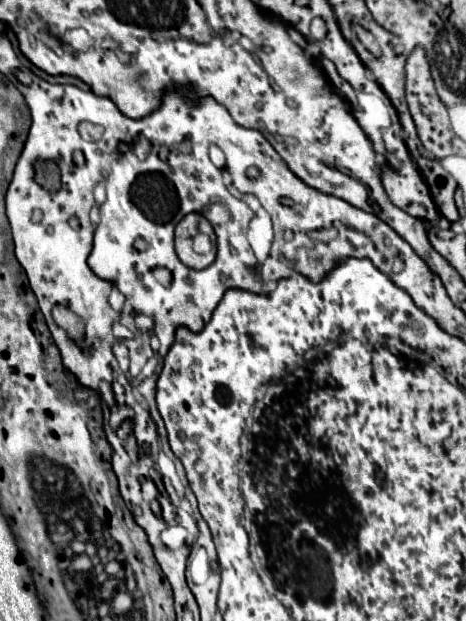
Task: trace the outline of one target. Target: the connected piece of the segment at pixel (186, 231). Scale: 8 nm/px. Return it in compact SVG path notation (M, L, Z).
M187 214L175 226L175 250L177 250L177 256L179 256L179 260L185 266L195 268L195 270L207 268L215 260L213 250L209 254L197 254L193 250L193 238L199 232L203 232L203 234L207 234L211 238L211 246L215 250L215 234L213 234L213 228L211 228L211 224L201 214Z

